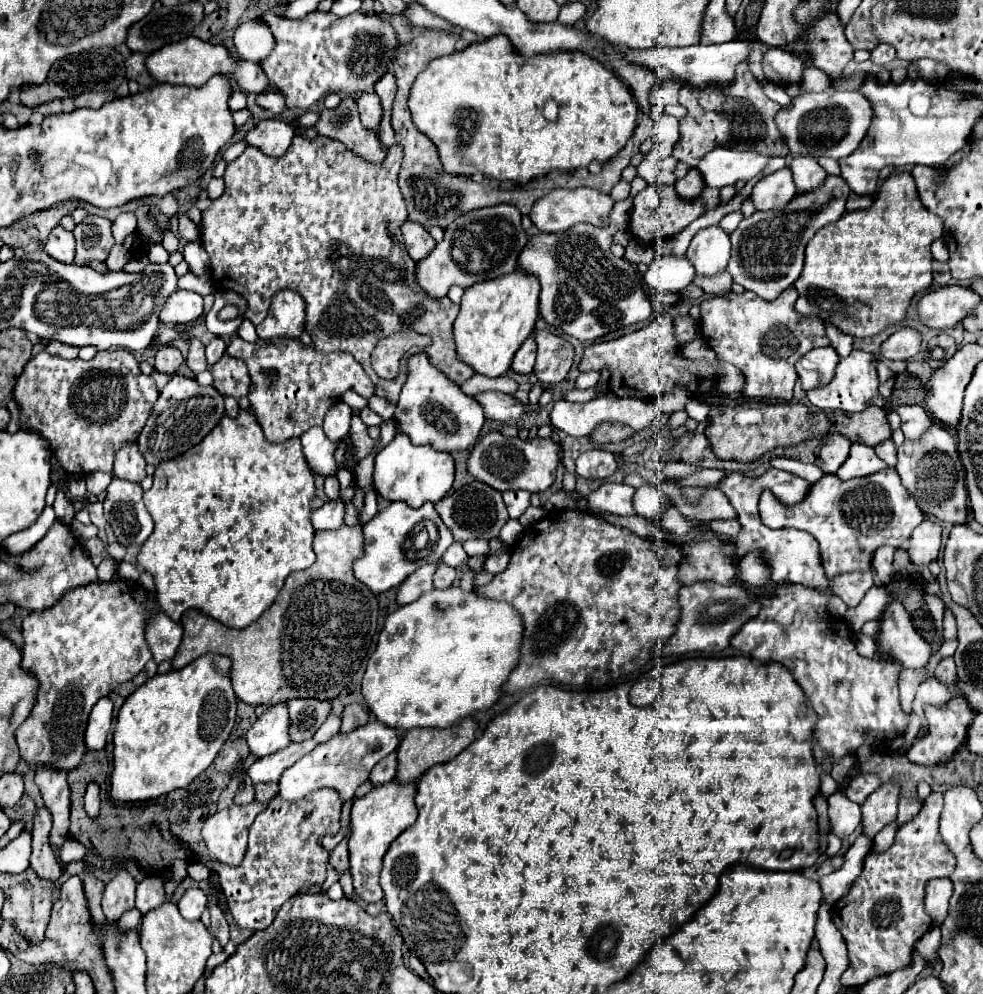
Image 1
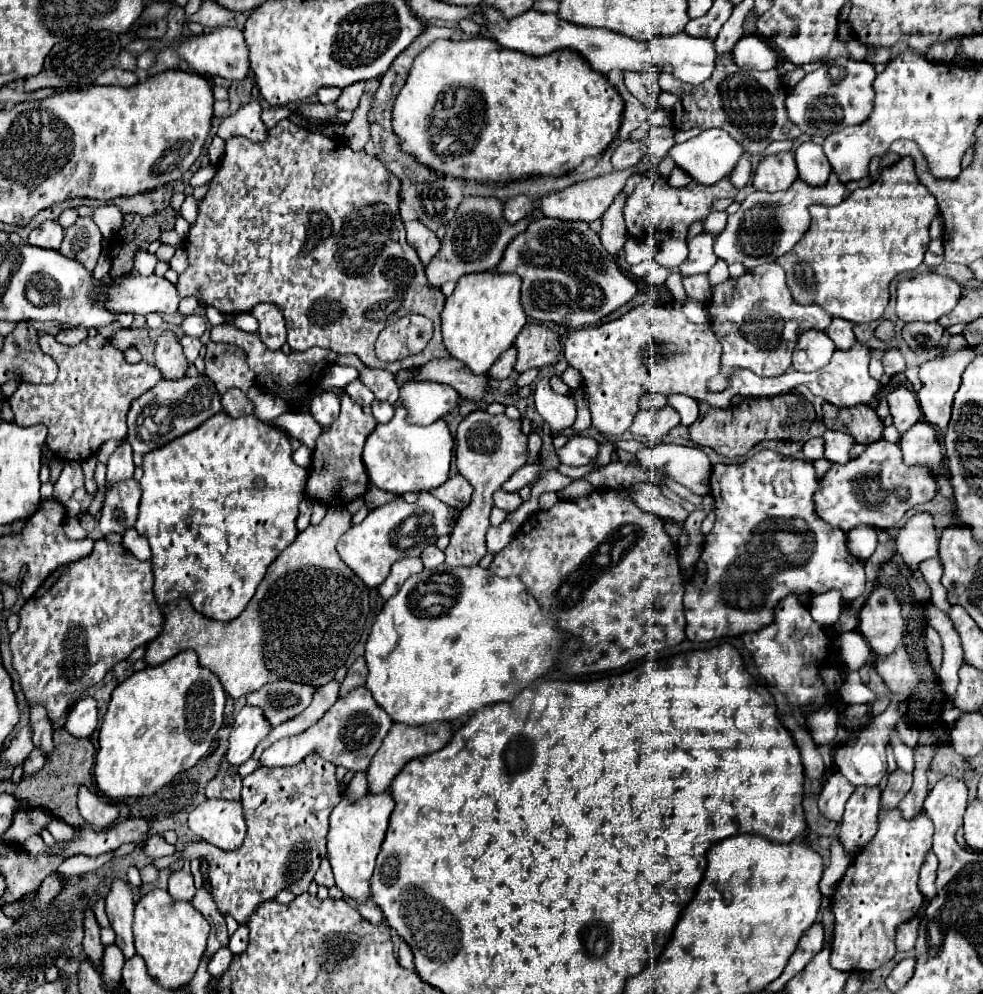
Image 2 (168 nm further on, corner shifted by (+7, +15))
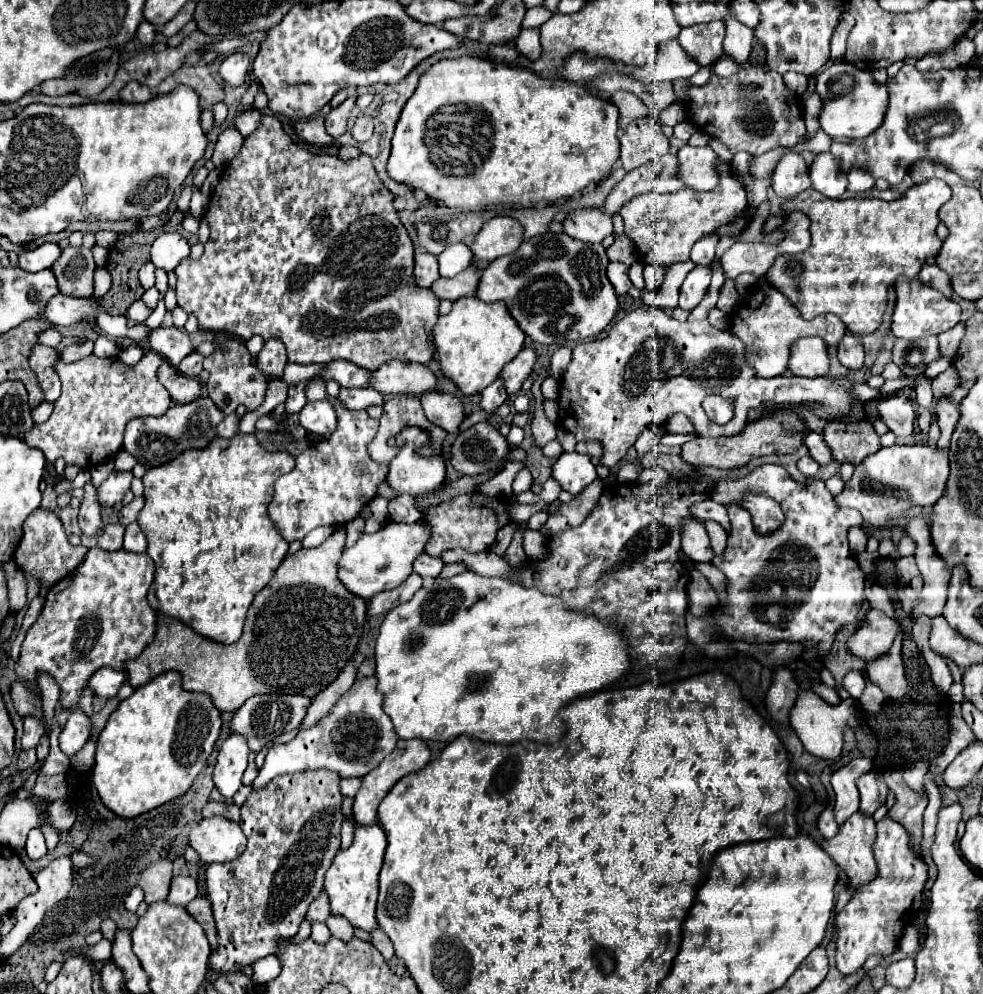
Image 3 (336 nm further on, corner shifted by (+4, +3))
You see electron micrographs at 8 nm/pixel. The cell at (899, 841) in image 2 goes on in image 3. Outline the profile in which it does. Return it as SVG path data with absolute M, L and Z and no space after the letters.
M885 815L877 823L875 859L879 873L873 881L859 885L849 903L839 911L837 925L837 969L843 975L853 975L871 955L881 955L885 961L897 951L899 939L907 927L907 917L915 917L921 907L923 887L927 883L927 863L909 847L909 831Z

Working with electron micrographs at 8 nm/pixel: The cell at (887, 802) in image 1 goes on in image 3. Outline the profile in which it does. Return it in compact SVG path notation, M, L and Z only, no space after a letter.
M857 811L839 827L839 833L831 841L823 841L823 849L847 873L847 879L853 887L875 879L875 837L877 829L873 817Z

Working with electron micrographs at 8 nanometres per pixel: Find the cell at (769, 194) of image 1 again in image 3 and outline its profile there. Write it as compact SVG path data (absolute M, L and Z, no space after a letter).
M787 153L771 175L771 187L781 199L793 199L811 187L807 177L807 163L799 153Z

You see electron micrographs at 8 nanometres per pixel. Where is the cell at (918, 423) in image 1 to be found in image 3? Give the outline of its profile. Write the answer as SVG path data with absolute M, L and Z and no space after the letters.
M891 395L879 403L879 417L897 437L911 437L915 425L915 411L905 395Z

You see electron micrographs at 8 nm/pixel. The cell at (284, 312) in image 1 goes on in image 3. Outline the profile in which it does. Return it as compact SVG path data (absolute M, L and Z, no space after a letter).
M271 337L265 341L263 349L257 355L257 367L265 373L265 375L273 375L273 377L283 377L283 367L287 363L287 353L285 353L285 345L283 341Z

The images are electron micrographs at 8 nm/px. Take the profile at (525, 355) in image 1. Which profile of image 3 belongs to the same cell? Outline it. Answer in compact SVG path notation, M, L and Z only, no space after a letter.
M501 377L499 379L495 379L489 387L485 387L483 391L481 391L481 407L485 409L485 411L495 411L501 403L505 403L507 401L507 391L505 391L505 385L503 385L503 381L501 381Z

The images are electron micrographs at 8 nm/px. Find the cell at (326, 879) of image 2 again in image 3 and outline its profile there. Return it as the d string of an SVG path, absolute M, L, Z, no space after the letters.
M321 891L319 897L315 897L315 901L309 905L307 911L309 921L325 921L329 917L329 895L325 891Z

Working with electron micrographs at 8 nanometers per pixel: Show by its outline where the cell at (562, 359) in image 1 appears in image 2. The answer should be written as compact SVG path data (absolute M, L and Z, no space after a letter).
M526 325L514 341L518 351L514 371L524 373L532 367L552 365L560 357L560 339L544 325Z

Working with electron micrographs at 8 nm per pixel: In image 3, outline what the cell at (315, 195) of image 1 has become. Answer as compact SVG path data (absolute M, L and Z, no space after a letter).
M265 115L261 119L259 129L243 141L241 153L233 161L227 163L227 167L221 173L219 185L213 189L213 193L209 197L209 207L205 211L205 217L211 227L211 237L205 243L203 255L199 259L185 257L175 269L179 307L187 313L195 313L201 329L229 333L229 335L235 335L243 341L247 341L251 335L261 335L263 339L281 337L281 341L287 347L289 361L303 363L303 365L331 363L337 359L351 361L351 363L363 367L363 369L369 369L369 371L379 369L383 363L393 361L393 359L429 365L429 361L435 355L435 345L433 345L431 333L429 333L429 329L425 329L425 325L437 323L439 299L433 295L431 289L423 289L415 283L413 243L411 243L411 237L407 235L407 229L403 227L403 223L399 219L397 209L393 207L393 199L395 199L393 193L377 177L373 161L367 155L361 155L359 159L349 159L349 161L343 161L335 155L315 155L315 153L299 147L297 143L293 143L291 137L285 135L281 123L275 117Z

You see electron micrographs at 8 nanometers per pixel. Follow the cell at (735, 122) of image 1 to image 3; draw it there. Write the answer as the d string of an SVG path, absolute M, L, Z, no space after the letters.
M747 65L729 79L715 75L713 81L709 79L703 87L691 85L689 81L675 81L673 93L691 109L691 119L697 129L721 141L733 155L739 151L763 155L775 147L793 147L807 133L795 93L785 87L779 73L761 65Z

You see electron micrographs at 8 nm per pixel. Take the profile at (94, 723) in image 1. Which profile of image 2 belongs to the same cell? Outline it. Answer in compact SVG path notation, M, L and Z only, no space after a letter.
M84 697L68 713L64 729L76 739L82 739L82 737L90 737L90 733L96 729L96 723L98 723L96 701L92 697Z

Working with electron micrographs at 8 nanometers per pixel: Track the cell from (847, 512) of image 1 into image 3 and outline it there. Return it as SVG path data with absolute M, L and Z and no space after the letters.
M893 445L893 447L881 447L877 453L865 457L863 463L855 467L853 477L845 483L845 489L835 497L835 503L839 507L849 507L849 509L859 509L863 515L863 521L869 529L875 531L887 531L897 525L899 519L905 517L905 513L915 505L915 507L933 507L945 493L945 485L949 479L949 461L947 453L929 447L929 445Z

